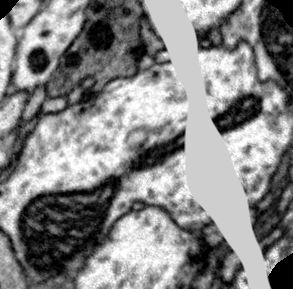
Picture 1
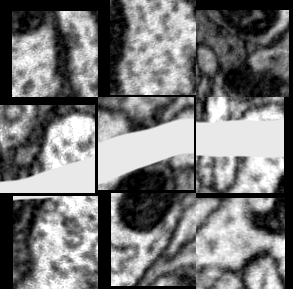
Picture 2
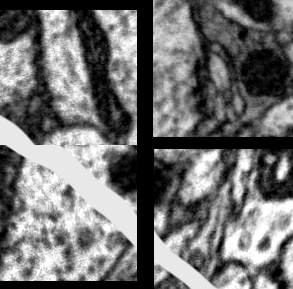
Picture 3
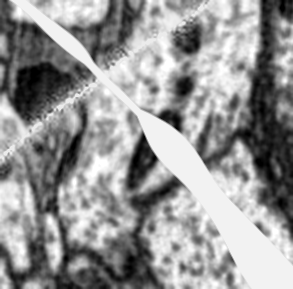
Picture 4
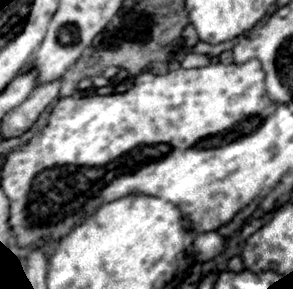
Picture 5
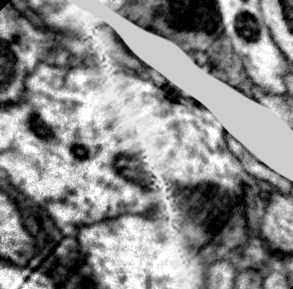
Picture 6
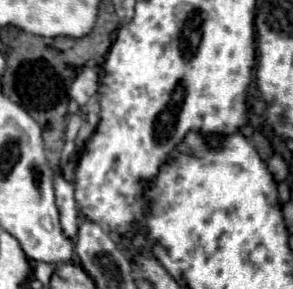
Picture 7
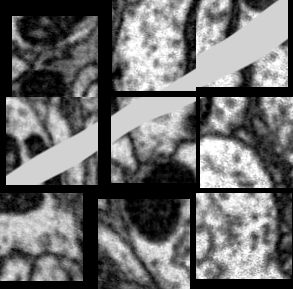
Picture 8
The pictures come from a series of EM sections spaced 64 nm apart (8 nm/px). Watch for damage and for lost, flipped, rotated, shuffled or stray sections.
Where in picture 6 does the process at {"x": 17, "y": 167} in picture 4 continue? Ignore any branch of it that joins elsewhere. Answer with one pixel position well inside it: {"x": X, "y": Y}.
{"x": 239, "y": 4}

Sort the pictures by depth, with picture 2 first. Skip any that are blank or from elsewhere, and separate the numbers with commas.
2, 8, 3, 7, 4, 6, 5, 1

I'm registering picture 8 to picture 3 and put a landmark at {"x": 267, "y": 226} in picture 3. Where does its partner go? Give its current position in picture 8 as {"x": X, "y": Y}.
{"x": 22, "y": 230}

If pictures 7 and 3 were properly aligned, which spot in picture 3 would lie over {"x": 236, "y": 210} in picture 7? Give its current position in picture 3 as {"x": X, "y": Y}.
{"x": 48, "y": 208}

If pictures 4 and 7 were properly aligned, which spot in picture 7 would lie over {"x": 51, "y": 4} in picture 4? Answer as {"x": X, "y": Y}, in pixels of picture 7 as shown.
{"x": 31, "y": 6}

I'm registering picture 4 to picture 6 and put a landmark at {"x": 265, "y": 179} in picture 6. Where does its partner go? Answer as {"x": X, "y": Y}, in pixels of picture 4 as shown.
{"x": 55, "y": 282}

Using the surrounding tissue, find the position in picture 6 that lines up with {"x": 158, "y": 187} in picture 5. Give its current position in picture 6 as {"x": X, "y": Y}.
{"x": 119, "y": 203}

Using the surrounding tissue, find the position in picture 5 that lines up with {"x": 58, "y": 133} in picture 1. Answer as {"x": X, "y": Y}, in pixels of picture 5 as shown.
{"x": 83, "y": 108}

